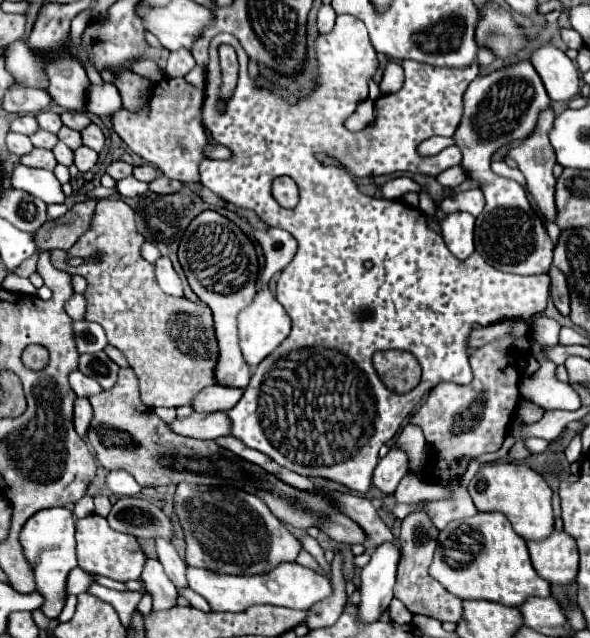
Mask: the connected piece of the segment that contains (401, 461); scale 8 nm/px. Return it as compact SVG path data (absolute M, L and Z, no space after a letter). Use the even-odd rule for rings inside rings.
M392 445L388 455L380 459L374 469L374 485L384 493L394 493L400 479L408 473L408 453L398 445Z

